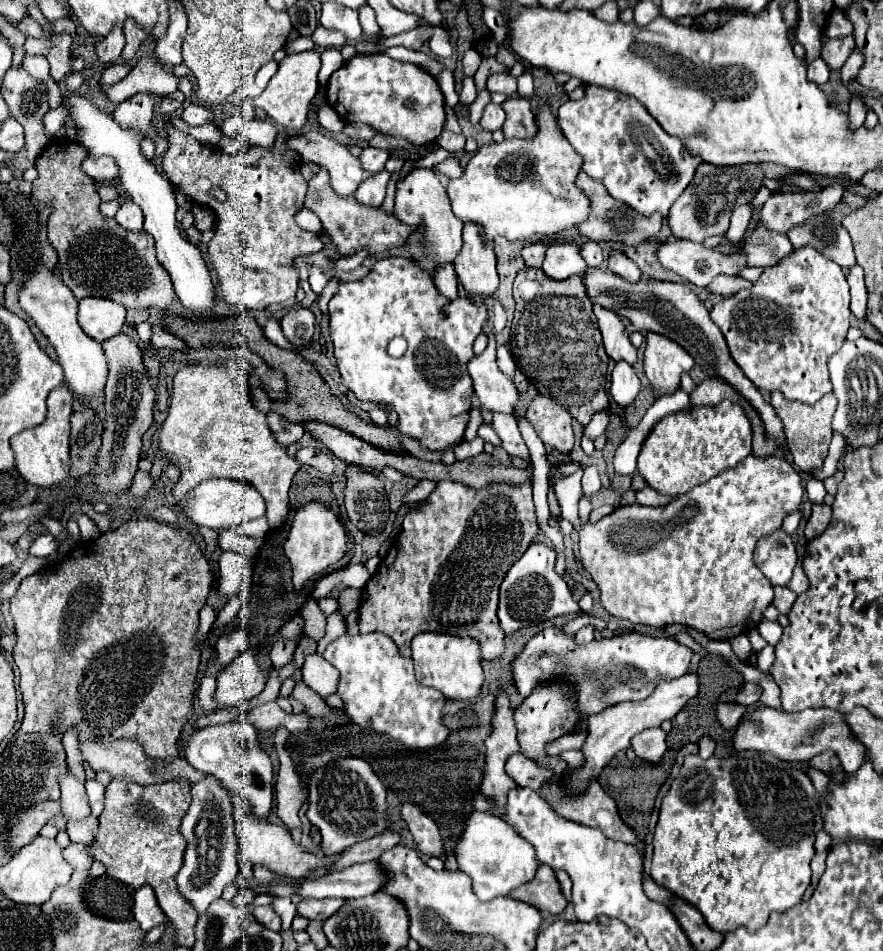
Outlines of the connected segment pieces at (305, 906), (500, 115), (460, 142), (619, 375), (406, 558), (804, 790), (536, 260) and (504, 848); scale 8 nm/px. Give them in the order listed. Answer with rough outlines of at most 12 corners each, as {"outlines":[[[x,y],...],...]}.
{"outlines":[[[306,898],[298,914],[312,922],[324,922],[346,900]],[[490,102],[482,114],[482,128],[502,128],[506,116],[500,104]],[[448,130],[440,134],[438,144],[448,152],[460,154],[466,138]],[[624,360],[616,362],[612,400],[628,408],[640,392],[640,378]],[[438,482],[364,588],[362,634],[504,652],[530,486]],[[758,750],[686,756],[652,880],[714,932],[810,886],[810,778]],[[542,242],[528,244],[522,250],[526,266],[540,268],[546,246]],[[472,812],[454,836],[458,870],[484,902],[538,868],[504,820]]]}

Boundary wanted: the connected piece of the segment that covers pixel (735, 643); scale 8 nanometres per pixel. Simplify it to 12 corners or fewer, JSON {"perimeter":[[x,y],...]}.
{"perimeter":[[744,634],[732,638],[734,654],[746,660],[752,652],[748,636]]}

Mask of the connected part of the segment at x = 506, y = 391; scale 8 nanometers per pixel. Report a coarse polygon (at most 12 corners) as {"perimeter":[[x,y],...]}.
{"perimeter":[[489,324],[488,346],[468,364],[482,408],[514,414],[520,394],[496,364]]}

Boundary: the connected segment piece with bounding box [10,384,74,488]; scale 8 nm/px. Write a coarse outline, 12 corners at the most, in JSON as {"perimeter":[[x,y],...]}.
{"perimeter":[[64,384],[46,420],[12,436],[16,468],[48,488],[68,476],[72,402]]}

